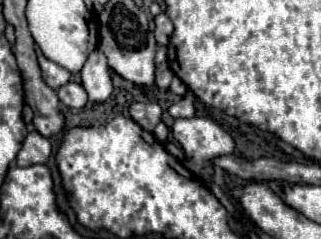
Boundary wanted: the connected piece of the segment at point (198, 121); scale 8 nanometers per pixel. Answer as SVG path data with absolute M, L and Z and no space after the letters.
M207 117L175 119L171 135L183 147L187 165L201 179L211 179L211 159L217 155L229 155L235 149L233 139Z

